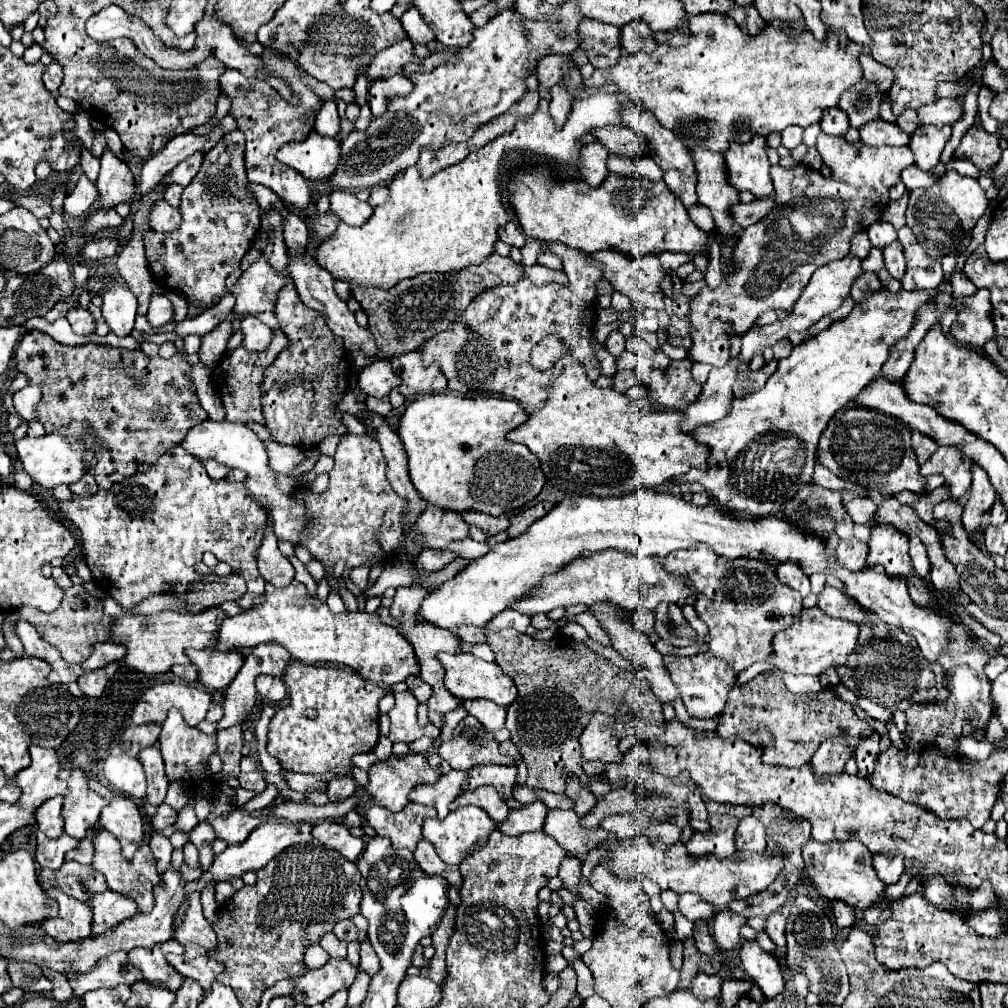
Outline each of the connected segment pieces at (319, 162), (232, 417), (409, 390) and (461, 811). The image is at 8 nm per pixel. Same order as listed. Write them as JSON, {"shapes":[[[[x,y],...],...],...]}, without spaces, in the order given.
{"shapes":[[[[311,131],[305,141],[281,147],[277,159],[309,181],[327,181],[335,173],[339,161],[339,143],[333,137]]],[[[273,329],[273,341],[271,341],[271,345],[265,351],[251,353],[245,347],[237,347],[233,353],[223,355],[223,359],[215,367],[215,381],[217,381],[219,391],[221,391],[221,399],[223,399],[223,407],[225,407],[225,413],[227,413],[227,421],[235,421],[235,423],[255,421],[255,423],[263,423],[261,405],[259,405],[261,403],[259,385],[263,381],[263,371],[265,371],[267,365],[273,363],[273,359],[283,349],[287,349],[287,345],[289,345],[289,341],[283,335],[283,331]]],[[[419,351],[403,353],[399,357],[395,355],[391,359],[391,365],[395,369],[395,375],[403,381],[399,391],[407,399],[413,399],[415,395],[423,393],[441,393],[447,389],[447,379],[441,369],[437,365],[423,367]]],[[[459,807],[457,811],[449,813],[445,819],[427,819],[423,825],[423,837],[433,843],[439,857],[449,865],[459,865],[467,859],[473,851],[487,843],[487,837],[497,829],[497,825],[487,817],[481,807]]]]}

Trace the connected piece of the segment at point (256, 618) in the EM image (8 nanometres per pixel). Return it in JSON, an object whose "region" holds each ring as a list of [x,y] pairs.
{"region":[[[293,581],[289,587],[273,587],[273,585],[265,585],[265,603],[261,607],[253,607],[247,609],[241,615],[235,617],[227,617],[221,623],[221,631],[219,631],[219,641],[215,645],[215,649],[227,651],[227,649],[253,649],[259,643],[267,643],[267,641],[275,641],[279,645],[283,645],[293,659],[299,659],[307,665],[311,663],[343,663],[347,667],[351,667],[353,671],[357,671],[363,679],[381,683],[381,685],[393,685],[399,681],[405,681],[411,675],[419,675],[419,663],[415,661],[415,653],[411,649],[411,643],[391,625],[385,625],[377,613],[361,613],[361,611],[349,611],[343,615],[335,615],[333,611],[329,611],[327,603],[321,603],[315,597],[307,593],[307,587],[299,581]]]}

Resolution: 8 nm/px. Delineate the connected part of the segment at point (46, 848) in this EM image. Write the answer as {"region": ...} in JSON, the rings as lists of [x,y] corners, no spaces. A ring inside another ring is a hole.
{"region":[[[37,831],[37,853],[35,859],[41,867],[47,869],[59,869],[63,865],[63,857],[67,851],[75,849],[79,845],[77,839],[69,835],[61,835],[59,839],[47,839],[41,831]]]}

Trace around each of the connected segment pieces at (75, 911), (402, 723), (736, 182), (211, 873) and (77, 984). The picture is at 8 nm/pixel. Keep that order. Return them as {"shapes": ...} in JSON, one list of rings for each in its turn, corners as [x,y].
{"shapes":[[[[49,889],[47,895],[57,901],[59,917],[43,921],[41,927],[59,943],[87,939],[91,935],[91,907],[83,901],[73,901],[61,889]]],[[[405,691],[405,693],[395,693],[395,707],[389,711],[391,717],[391,731],[389,739],[393,743],[403,741],[411,743],[417,737],[427,736],[436,739],[440,735],[440,730],[433,724],[419,727],[417,723],[417,699]]],[[[753,137],[749,143],[731,143],[725,151],[727,177],[737,191],[749,191],[755,197],[773,197],[773,181],[769,175],[767,139]]],[[[275,821],[275,823],[261,823],[251,837],[247,837],[247,841],[239,843],[239,845],[229,845],[223,853],[215,855],[211,867],[203,873],[203,877],[199,881],[191,881],[185,885],[187,893],[201,893],[203,889],[207,889],[209,885],[217,885],[221,881],[231,881],[235,877],[241,877],[247,871],[259,871],[261,867],[265,867],[275,855],[279,855],[283,849],[287,849],[289,845],[297,845],[297,843],[309,843],[311,837],[311,825],[309,823],[289,823],[289,821]]],[[[119,951],[119,953],[111,953],[109,957],[101,959],[99,965],[85,973],[85,975],[67,975],[69,983],[73,987],[73,993],[77,997],[83,997],[83,993],[101,989],[101,987],[117,987],[121,983],[125,985],[133,985],[135,981],[139,981],[139,969],[135,969],[133,965],[127,965],[127,953]]]]}

